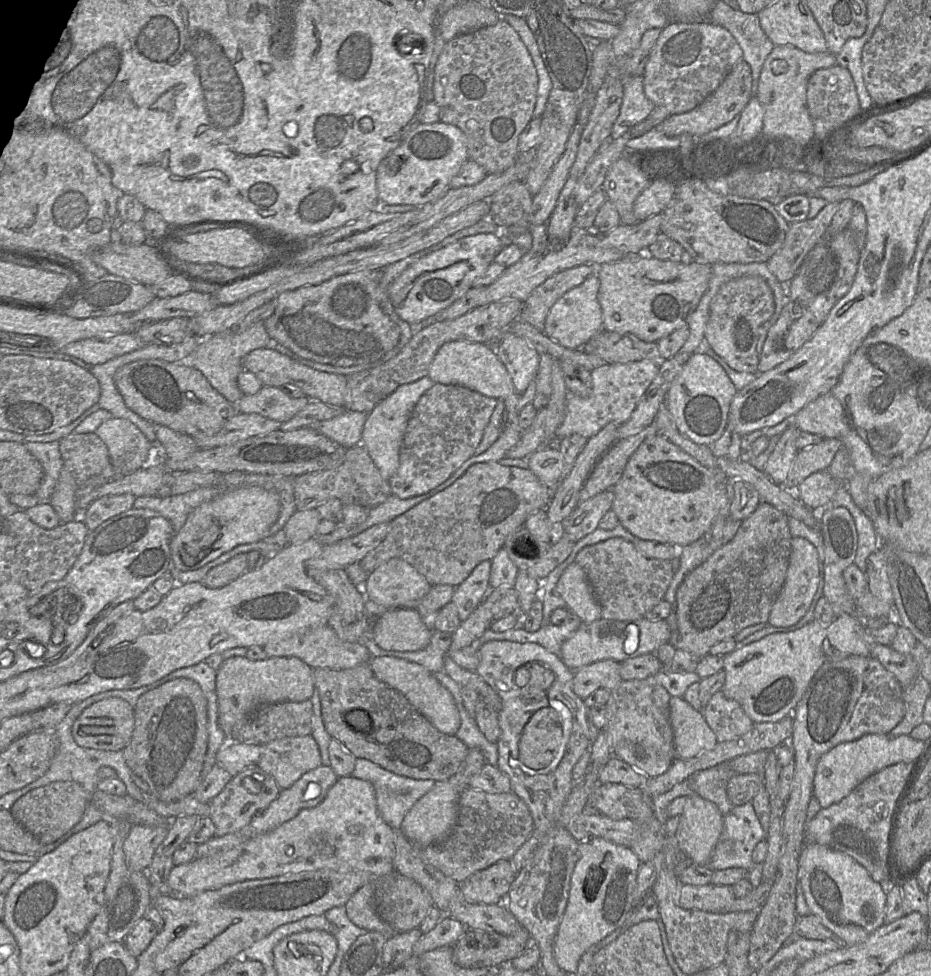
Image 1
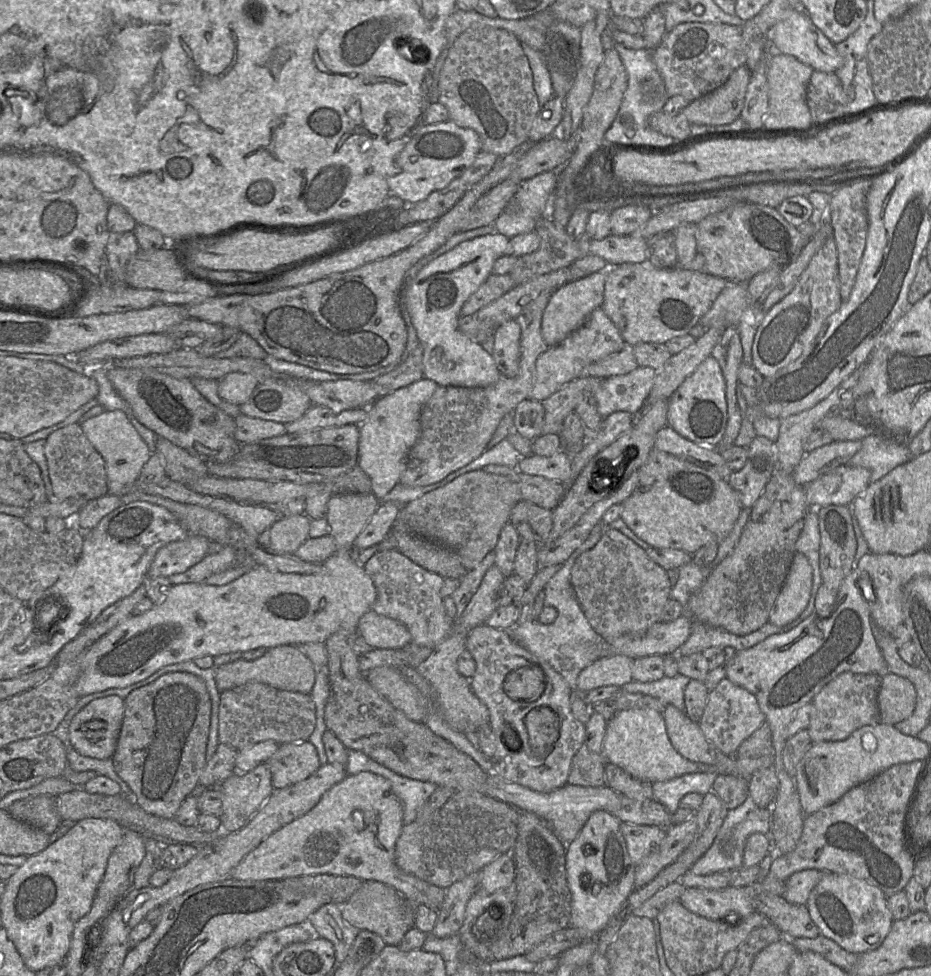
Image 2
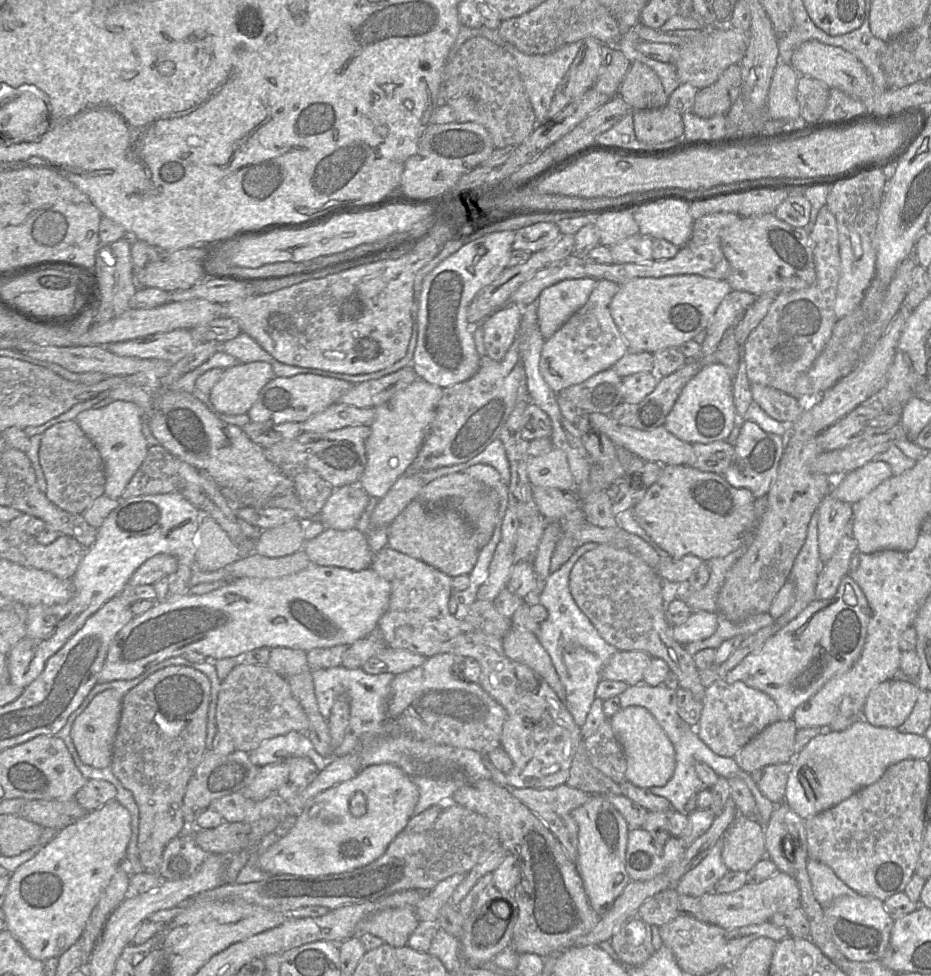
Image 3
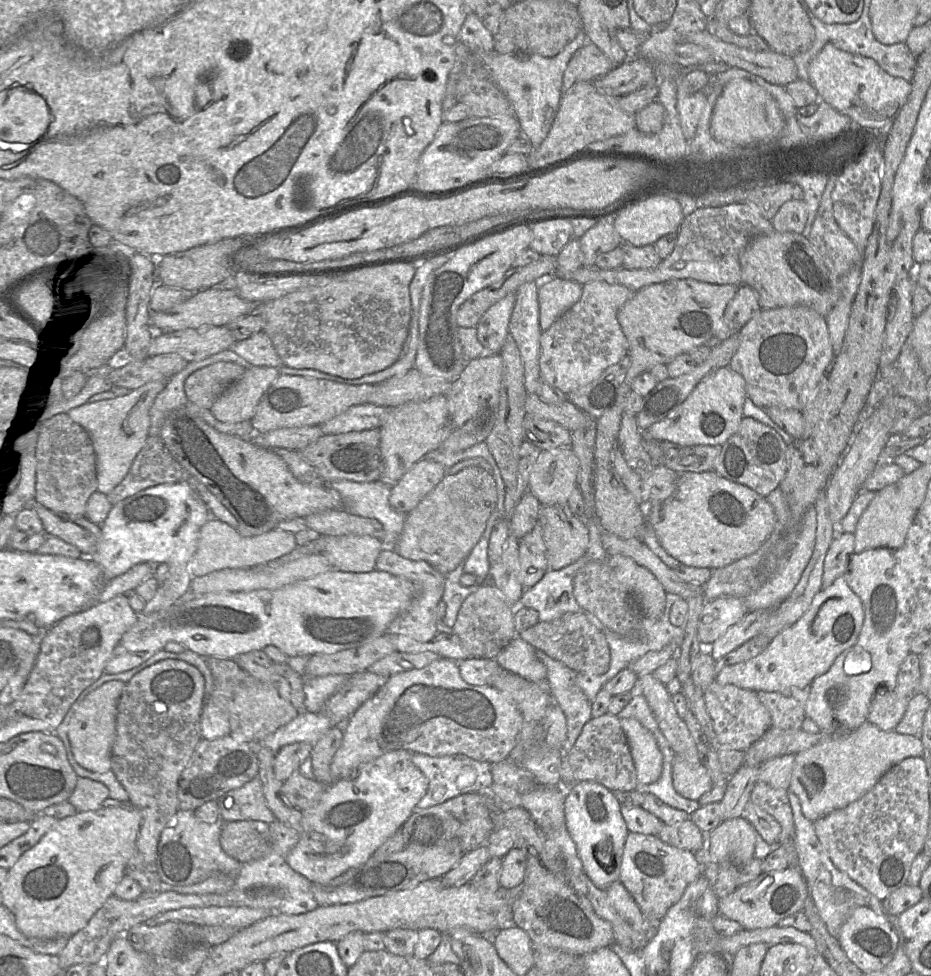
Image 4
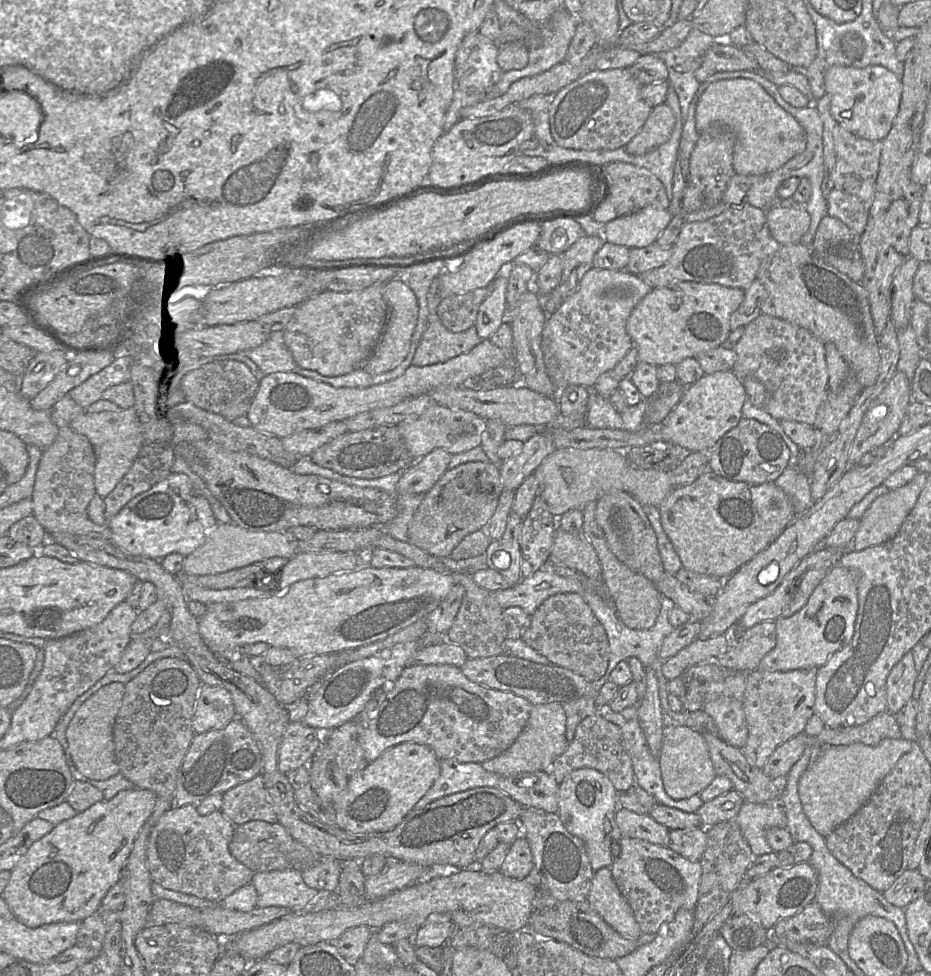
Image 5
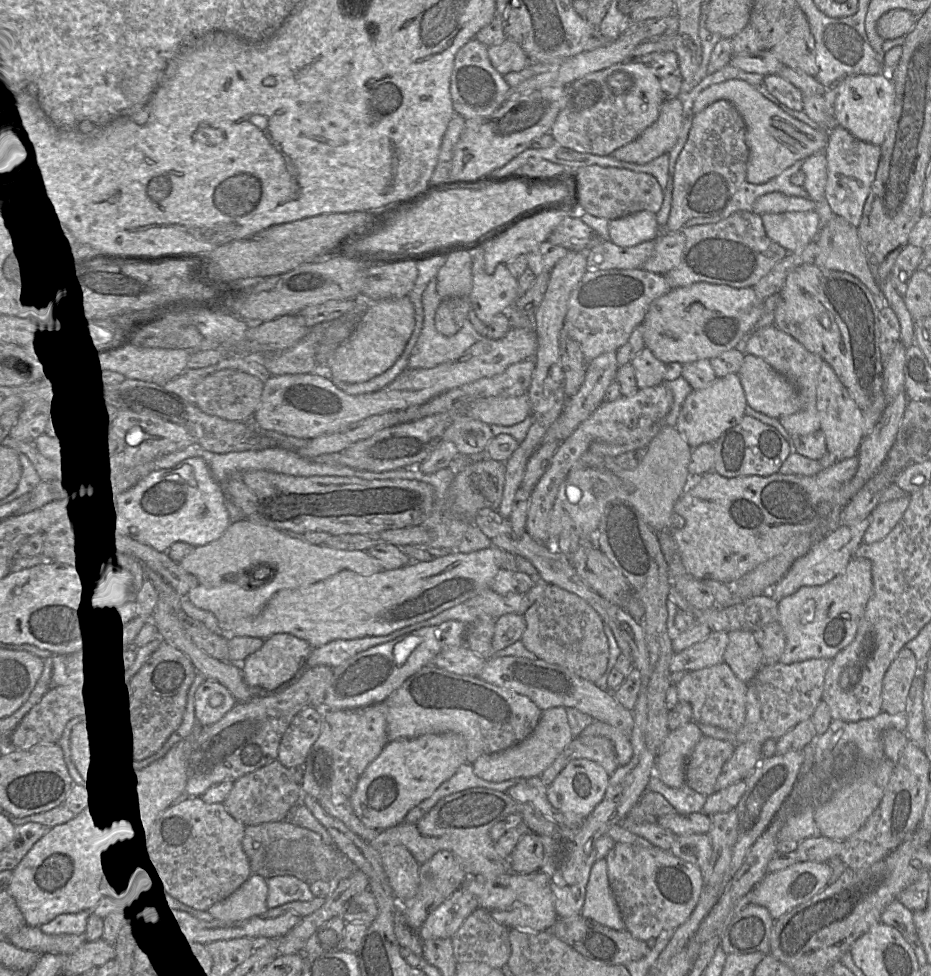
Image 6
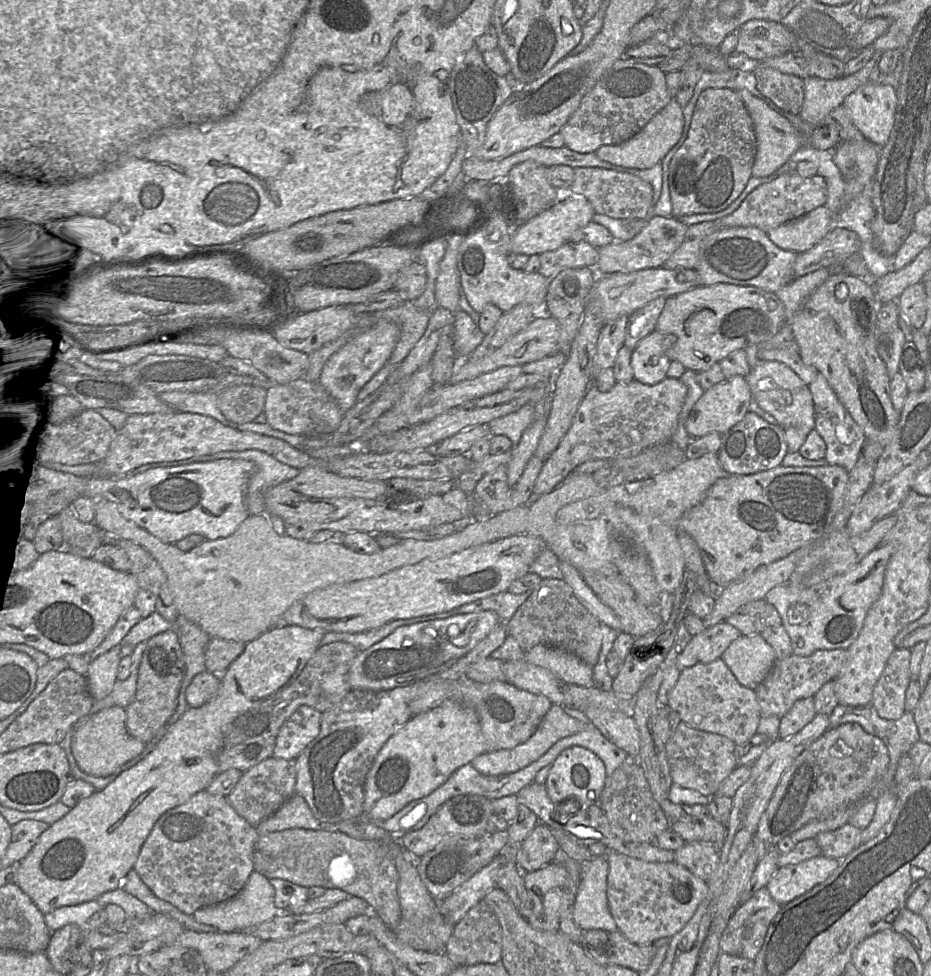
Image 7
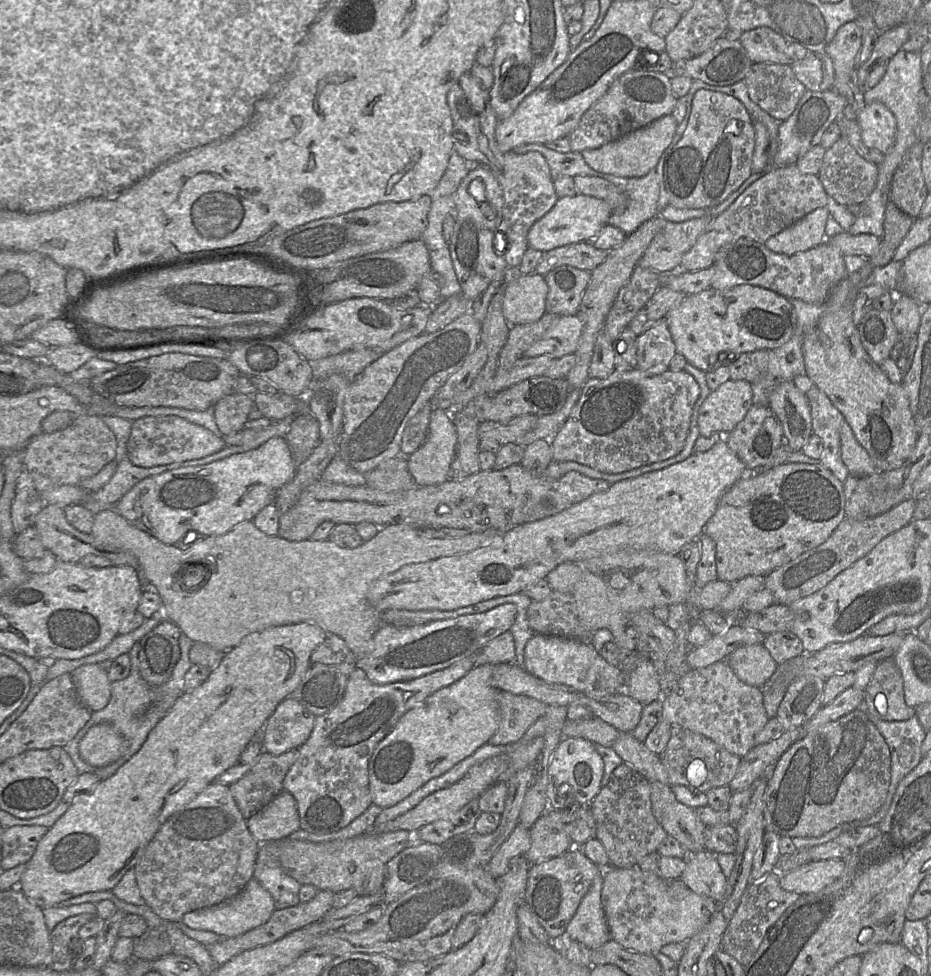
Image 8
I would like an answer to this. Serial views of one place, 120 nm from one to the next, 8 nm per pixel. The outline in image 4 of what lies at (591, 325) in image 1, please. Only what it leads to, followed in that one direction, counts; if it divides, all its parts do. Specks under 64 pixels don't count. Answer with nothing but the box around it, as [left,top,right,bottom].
[538,275,582,331]

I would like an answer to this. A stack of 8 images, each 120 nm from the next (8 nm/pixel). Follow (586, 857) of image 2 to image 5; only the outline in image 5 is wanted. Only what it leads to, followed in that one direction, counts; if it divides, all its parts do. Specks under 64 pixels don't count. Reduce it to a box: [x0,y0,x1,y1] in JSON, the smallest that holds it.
[558,768,623,872]

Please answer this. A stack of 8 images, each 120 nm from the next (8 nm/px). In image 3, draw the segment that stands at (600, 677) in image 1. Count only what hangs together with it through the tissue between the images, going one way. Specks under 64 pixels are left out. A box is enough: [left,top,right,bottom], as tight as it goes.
[602,651,652,686]

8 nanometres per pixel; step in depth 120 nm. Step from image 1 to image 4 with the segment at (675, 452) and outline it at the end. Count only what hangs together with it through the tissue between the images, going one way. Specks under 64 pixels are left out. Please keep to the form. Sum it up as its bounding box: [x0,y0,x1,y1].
[647,470,776,570]

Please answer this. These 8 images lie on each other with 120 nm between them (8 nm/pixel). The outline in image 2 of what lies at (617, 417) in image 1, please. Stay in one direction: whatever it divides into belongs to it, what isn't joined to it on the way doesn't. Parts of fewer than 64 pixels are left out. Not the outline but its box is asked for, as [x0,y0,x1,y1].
[594,366,655,418]

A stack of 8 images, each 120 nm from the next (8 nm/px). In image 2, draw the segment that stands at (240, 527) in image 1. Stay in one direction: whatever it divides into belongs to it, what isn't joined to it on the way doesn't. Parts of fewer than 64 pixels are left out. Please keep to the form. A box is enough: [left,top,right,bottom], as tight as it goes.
[147,534,212,578]

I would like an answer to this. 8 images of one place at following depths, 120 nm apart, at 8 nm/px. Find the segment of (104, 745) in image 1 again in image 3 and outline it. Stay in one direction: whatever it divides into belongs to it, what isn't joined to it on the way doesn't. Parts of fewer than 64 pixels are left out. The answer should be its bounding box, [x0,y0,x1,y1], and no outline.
[70,689,123,769]

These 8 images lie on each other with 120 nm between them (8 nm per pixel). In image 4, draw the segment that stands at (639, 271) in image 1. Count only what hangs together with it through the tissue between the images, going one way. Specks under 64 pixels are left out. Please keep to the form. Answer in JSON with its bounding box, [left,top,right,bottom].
[595,278,739,465]

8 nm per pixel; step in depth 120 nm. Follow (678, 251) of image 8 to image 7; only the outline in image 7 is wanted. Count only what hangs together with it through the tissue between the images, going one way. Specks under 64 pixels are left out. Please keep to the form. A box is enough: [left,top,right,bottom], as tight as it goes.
[594,216,687,274]

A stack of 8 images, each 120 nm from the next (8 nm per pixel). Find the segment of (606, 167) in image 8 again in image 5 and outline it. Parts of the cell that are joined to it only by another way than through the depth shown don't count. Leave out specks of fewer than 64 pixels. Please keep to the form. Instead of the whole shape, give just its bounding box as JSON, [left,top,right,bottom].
[625,103,675,155]

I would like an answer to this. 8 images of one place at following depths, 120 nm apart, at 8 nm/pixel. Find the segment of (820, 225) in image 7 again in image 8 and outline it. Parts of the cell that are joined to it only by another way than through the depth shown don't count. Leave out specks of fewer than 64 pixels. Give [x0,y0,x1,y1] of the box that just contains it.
[764,206,828,255]

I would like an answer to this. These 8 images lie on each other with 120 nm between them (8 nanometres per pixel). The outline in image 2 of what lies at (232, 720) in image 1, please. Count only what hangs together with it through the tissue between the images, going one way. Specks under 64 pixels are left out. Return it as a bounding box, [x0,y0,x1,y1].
[214,645,316,694]

